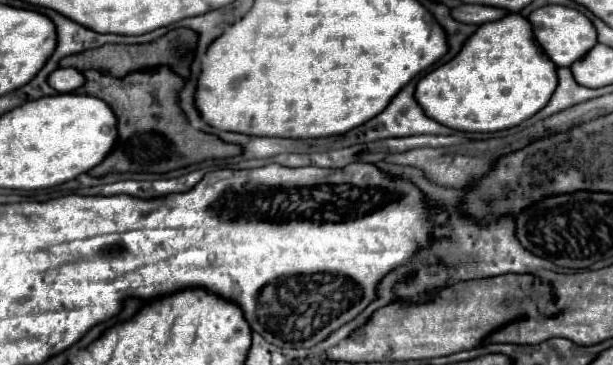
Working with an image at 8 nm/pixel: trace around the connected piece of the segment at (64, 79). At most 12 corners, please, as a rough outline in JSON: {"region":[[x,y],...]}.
{"region":[[56,69],[48,85],[58,93],[72,93],[84,83],[78,69]]}

